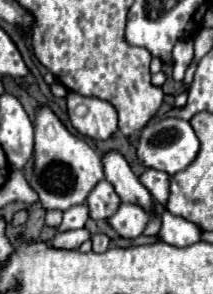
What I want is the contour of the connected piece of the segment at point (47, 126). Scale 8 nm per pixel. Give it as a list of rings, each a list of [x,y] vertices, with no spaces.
[[[41,106],[35,120],[35,164],[29,176],[31,188],[39,194],[43,208],[67,210],[75,204],[83,204],[89,192],[105,178],[101,166],[101,154],[93,150],[83,138],[73,136],[53,114],[51,108]]]

